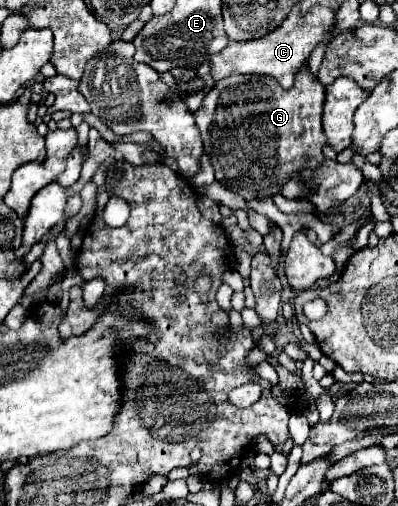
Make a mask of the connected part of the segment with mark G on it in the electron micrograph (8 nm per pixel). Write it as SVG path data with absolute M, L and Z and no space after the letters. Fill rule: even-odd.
M309 68L297 72L295 84L291 90L283 90L273 78L245 74L245 76L229 76L219 80L209 94L205 96L203 104L195 112L195 124L199 126L205 154L211 160L215 170L215 178L227 188L239 194L245 200L255 198L271 198L271 190L279 192L281 186L299 174L303 168L315 170L325 162L323 146L325 146L325 132L321 126L321 114L325 104L325 88L319 84L317 78L311 78Z

